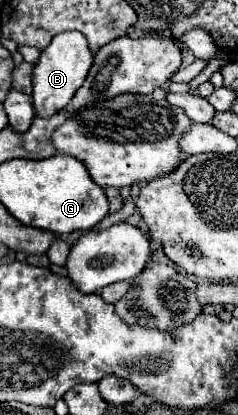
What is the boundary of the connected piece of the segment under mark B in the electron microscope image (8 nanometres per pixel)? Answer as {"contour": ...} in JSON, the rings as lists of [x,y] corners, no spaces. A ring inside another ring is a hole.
{"contour":[[[64,31],[58,33],[52,43],[42,51],[36,67],[34,67],[34,109],[40,117],[50,117],[68,105],[72,95],[80,89],[82,81],[92,67],[92,49],[88,49],[88,41],[80,31]]]}

